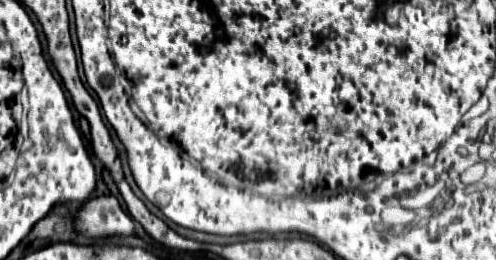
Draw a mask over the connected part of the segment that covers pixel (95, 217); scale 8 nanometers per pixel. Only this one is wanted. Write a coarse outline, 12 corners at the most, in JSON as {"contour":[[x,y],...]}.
{"contour":[[114,195],[76,215],[88,237],[132,235],[134,221]]}

